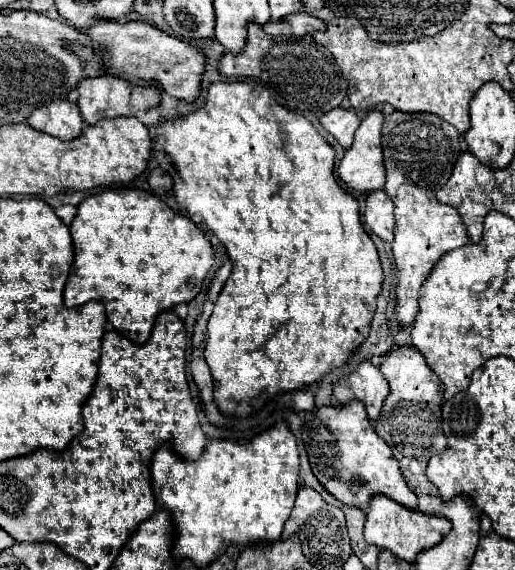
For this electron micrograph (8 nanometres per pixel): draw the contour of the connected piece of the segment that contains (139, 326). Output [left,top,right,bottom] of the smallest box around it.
[63,189,215,345]

